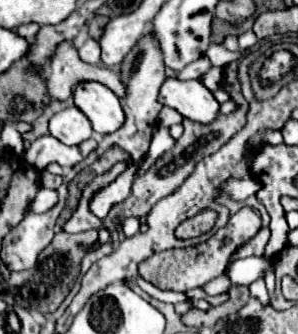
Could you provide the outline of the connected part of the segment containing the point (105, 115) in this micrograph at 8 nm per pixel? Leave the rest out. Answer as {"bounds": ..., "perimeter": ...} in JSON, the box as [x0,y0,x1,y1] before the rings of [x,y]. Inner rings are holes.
{"bounds":[73,81,125,135],"perimeter":[[[89,81],[79,83],[73,91],[75,105],[87,115],[93,125],[93,131],[99,135],[115,133],[115,129],[123,127],[125,113],[121,107],[121,99],[105,85]]]}

